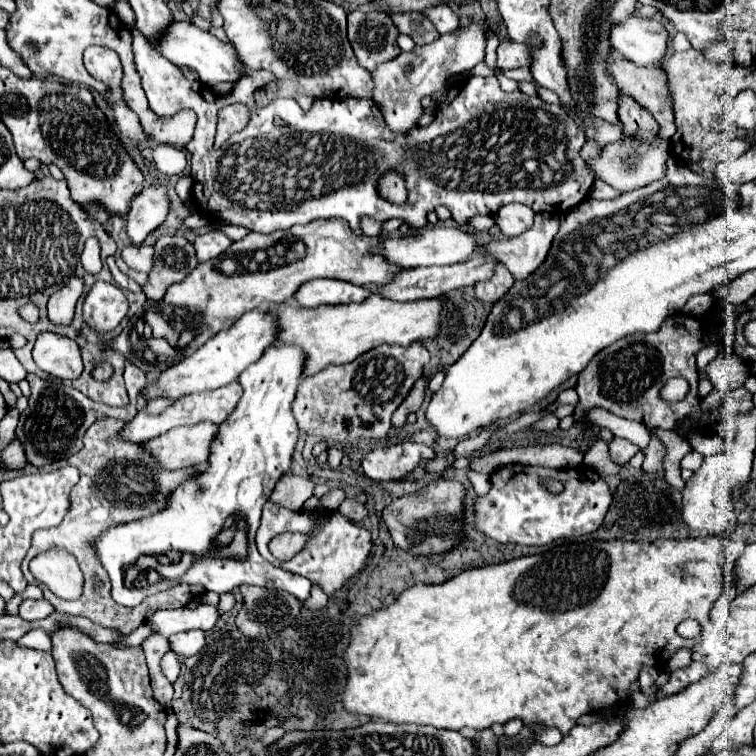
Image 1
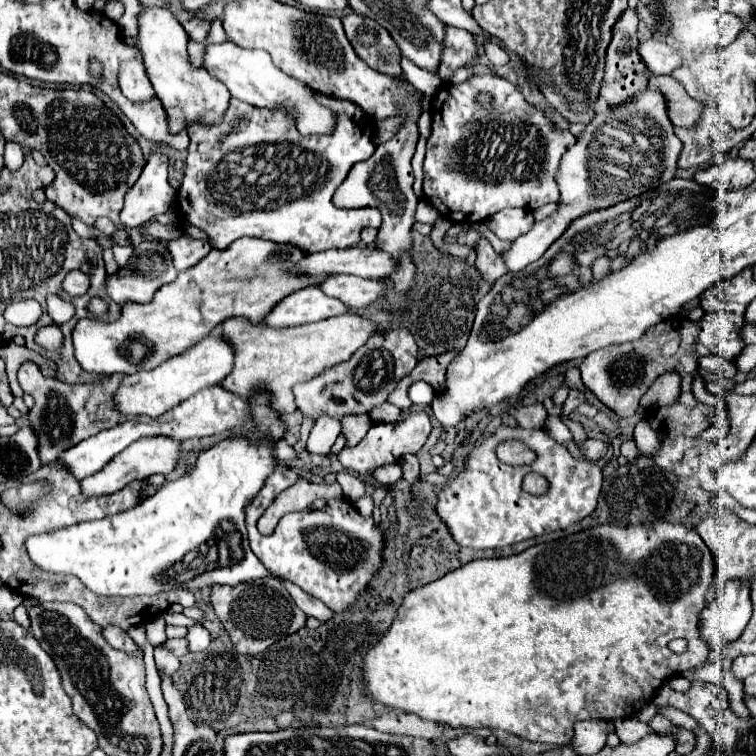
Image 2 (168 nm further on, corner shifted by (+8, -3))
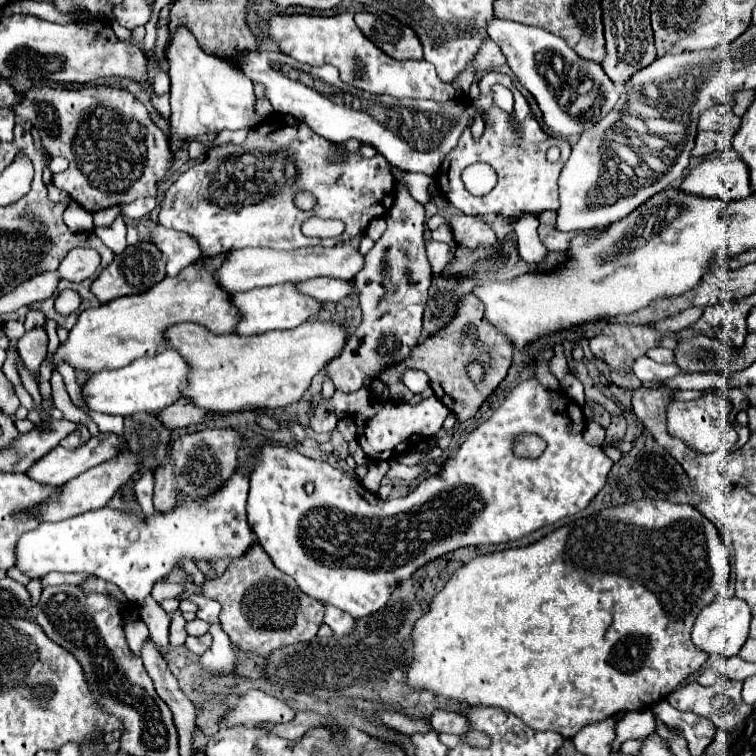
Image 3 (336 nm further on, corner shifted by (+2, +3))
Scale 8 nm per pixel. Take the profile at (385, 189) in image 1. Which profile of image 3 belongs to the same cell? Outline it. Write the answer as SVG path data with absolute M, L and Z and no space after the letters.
M395 185L395 201L391 209L387 211L387 231L385 235L373 245L373 249L365 255L365 265L359 271L357 287L361 289L361 309L363 309L363 321L359 329L353 333L353 337L343 347L341 355L331 361L327 367L327 377L333 379L335 387L343 393L353 393L363 387L365 377L377 377L385 367L395 365L397 361L405 359L409 351L417 345L417 339L421 335L421 319L427 303L427 291L431 285L431 265L425 255L425 241L423 241L423 225L425 225L425 209L419 201L411 197L411 193L405 189L405 185Z

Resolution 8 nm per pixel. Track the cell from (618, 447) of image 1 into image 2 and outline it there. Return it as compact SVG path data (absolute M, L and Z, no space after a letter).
M587 439L585 445L579 451L583 453L585 459L595 463L595 461L599 461L599 459L603 459L607 455L607 443L599 441L599 439Z

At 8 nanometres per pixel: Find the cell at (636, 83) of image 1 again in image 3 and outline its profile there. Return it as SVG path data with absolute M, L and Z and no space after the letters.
M719 105L719 107L713 107L701 115L699 129L735 135L735 131L739 129L739 117L733 111L727 111L725 107Z

